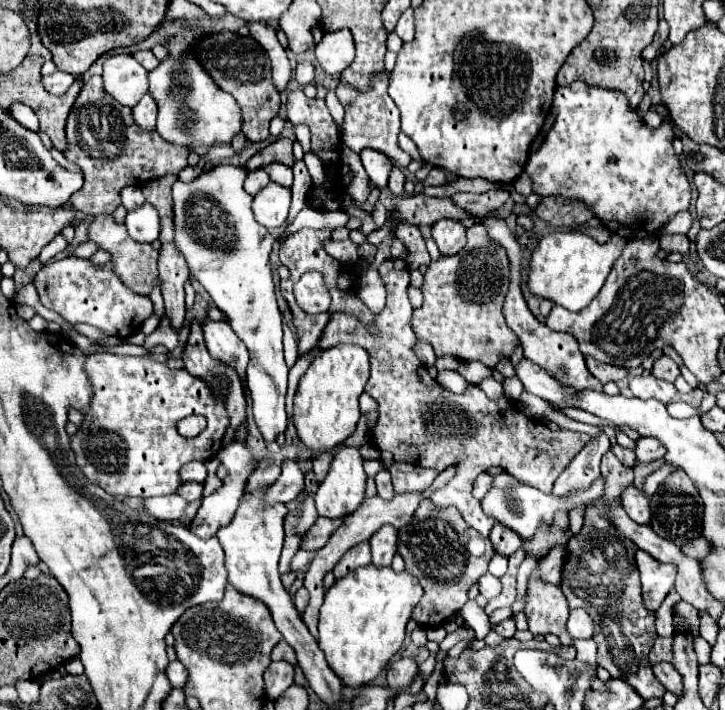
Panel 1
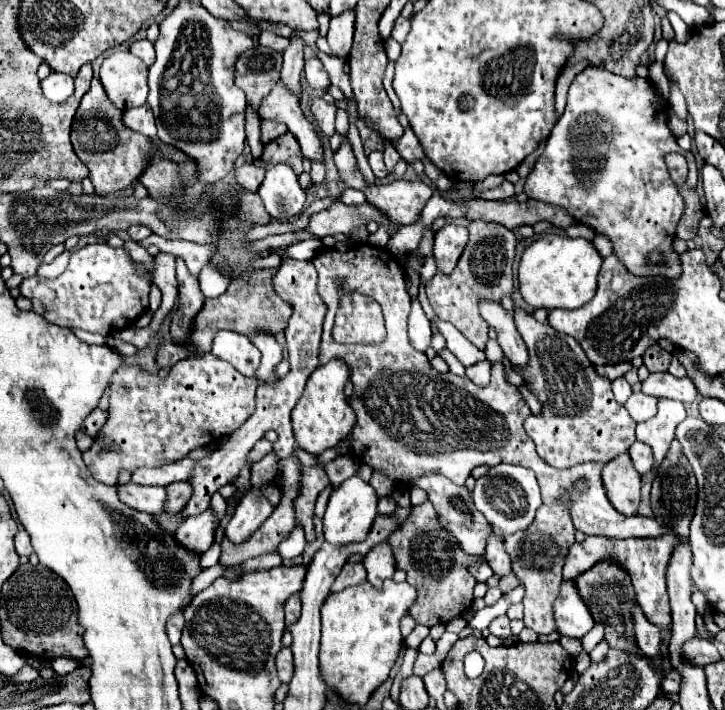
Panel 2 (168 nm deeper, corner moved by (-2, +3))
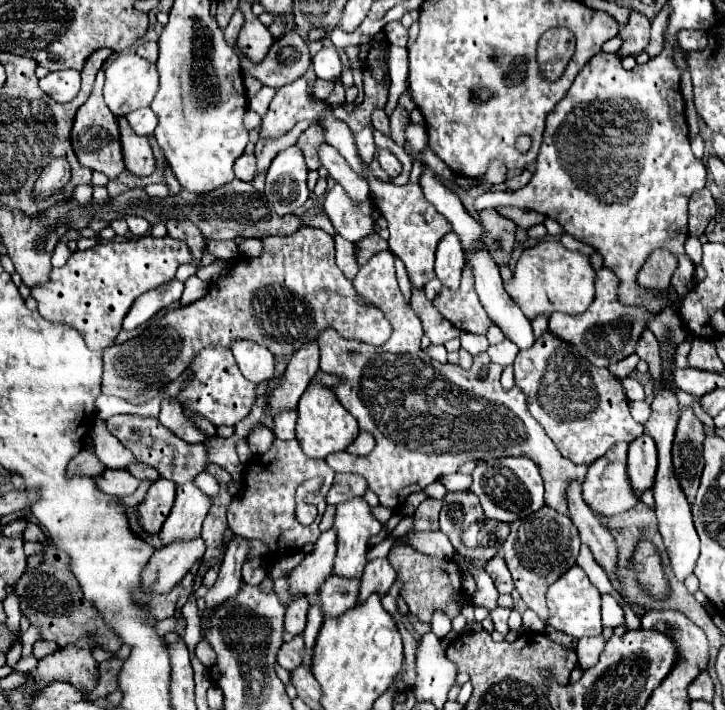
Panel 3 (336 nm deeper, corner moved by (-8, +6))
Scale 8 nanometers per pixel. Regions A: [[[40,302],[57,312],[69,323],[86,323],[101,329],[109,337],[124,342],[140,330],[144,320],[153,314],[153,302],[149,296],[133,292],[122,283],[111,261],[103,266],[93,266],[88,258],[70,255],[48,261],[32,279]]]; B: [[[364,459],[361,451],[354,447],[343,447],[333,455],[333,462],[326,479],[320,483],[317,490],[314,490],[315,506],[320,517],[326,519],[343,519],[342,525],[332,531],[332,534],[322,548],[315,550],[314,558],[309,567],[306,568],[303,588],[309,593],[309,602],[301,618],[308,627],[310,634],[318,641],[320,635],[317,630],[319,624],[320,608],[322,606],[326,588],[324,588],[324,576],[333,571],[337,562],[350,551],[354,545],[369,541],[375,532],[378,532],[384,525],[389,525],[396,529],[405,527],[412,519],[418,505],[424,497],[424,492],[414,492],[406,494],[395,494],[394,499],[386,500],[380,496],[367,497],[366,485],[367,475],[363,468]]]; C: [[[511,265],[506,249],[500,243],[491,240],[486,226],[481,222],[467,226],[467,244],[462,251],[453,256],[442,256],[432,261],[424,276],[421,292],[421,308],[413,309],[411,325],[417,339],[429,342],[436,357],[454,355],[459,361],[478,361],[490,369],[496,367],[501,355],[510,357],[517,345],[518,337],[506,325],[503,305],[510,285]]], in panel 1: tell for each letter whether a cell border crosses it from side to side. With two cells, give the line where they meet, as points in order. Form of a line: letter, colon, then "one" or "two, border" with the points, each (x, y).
A: one
B: two, border (366, 496), (360, 506), (343, 519)
C: one

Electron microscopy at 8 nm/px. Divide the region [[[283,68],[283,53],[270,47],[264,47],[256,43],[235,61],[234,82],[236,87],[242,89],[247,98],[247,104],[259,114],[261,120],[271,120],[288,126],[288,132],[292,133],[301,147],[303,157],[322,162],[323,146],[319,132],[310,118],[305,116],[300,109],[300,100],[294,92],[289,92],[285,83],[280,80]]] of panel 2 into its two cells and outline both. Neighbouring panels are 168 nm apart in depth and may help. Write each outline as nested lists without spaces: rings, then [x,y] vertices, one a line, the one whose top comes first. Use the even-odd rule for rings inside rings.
[[[256,43],[235,61],[234,82],[242,89],[247,104],[259,114],[259,106],[281,78],[283,53]]]
[[[279,80],[262,100],[262,104],[259,106],[259,118],[287,125],[288,132],[298,140],[303,157],[322,162],[321,134],[317,132],[317,128],[310,118],[301,111],[299,102],[297,95],[289,92],[285,83]]]

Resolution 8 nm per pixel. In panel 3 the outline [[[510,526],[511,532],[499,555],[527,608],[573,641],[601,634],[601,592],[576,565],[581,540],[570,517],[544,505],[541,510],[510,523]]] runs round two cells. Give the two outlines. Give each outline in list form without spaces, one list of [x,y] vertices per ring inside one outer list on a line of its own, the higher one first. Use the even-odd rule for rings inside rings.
[[[549,506],[510,523],[511,532],[502,544],[499,555],[504,559],[512,576],[515,590],[528,609],[547,621],[549,608],[546,592],[555,580],[576,565],[581,540],[578,530],[568,515],[558,513]]]
[[[572,566],[555,580],[547,589],[545,598],[549,608],[547,624],[552,628],[571,637],[573,641],[601,634],[603,630],[600,616],[601,592],[590,582],[580,566]]]

